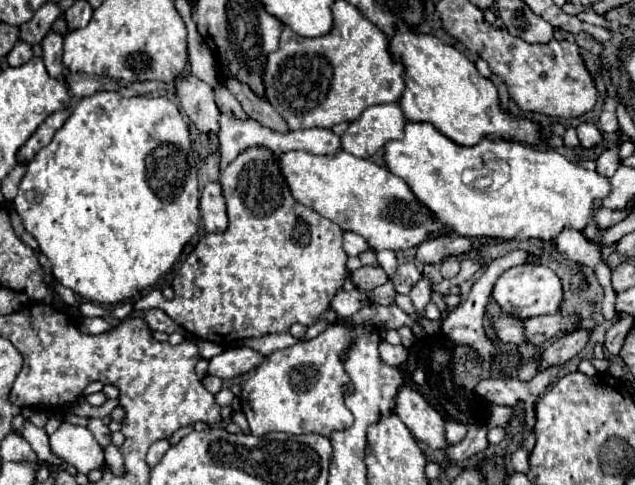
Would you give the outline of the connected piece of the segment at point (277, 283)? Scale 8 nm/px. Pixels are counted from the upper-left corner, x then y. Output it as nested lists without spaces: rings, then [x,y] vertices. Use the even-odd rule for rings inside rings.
[[[250,147],[242,151],[222,173],[220,185],[228,207],[230,225],[224,233],[206,233],[192,255],[182,265],[172,281],[174,299],[168,301],[160,293],[148,293],[134,303],[134,311],[158,307],[174,323],[184,327],[198,339],[226,345],[246,337],[262,337],[266,333],[288,333],[290,325],[312,325],[330,307],[332,297],[342,289],[348,277],[346,259],[342,249],[344,231],[318,215],[314,209],[304,207],[290,195],[288,183],[280,171],[278,155],[266,147]]]

